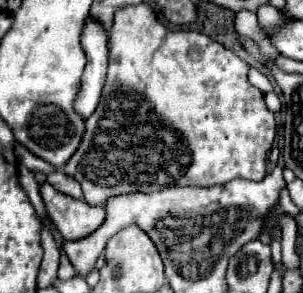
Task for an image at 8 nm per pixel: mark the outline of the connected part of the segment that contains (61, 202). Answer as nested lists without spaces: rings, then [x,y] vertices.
[[[49,182],[41,184],[41,198],[47,214],[65,240],[79,240],[97,230],[103,222],[103,206],[91,206],[83,200],[57,192]]]

